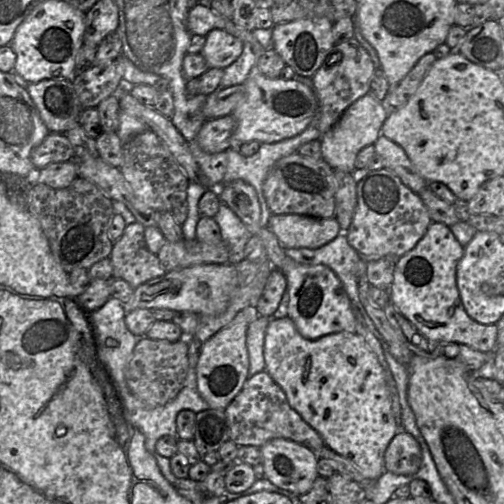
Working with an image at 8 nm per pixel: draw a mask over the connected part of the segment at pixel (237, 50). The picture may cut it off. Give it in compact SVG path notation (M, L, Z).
M213 29L199 52L209 68L225 69L242 54L244 42L223 29Z

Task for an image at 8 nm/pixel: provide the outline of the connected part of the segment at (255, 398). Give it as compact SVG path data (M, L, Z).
M265 370L249 377L224 411L228 420L229 439L237 446L261 447L275 438L303 444L315 453L326 446L318 432L289 405L284 391Z

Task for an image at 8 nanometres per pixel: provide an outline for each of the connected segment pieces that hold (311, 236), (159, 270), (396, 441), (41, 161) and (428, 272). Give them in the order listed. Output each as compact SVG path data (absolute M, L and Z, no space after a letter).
M271 214L268 226L284 248L319 248L344 233L335 216L316 218L301 214Z
M140 222L127 225L121 237L114 242L109 257L113 278L123 279L133 288L167 272L157 254L147 248L144 231L145 226Z
M405 431L391 440L384 455L385 470L398 475L413 475L422 464L422 453L416 439Z
M50 132L31 153L31 161L37 170L51 163L70 161L74 158L74 148L63 133Z
M432 221L415 247L398 258L394 281L389 289L390 298L427 338L457 342L483 353L491 353L497 347L497 325L480 324L469 317L457 287L457 265L464 255L464 249L449 226Z

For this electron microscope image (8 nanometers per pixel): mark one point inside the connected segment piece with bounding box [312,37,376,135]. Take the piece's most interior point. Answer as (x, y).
(345, 76)

